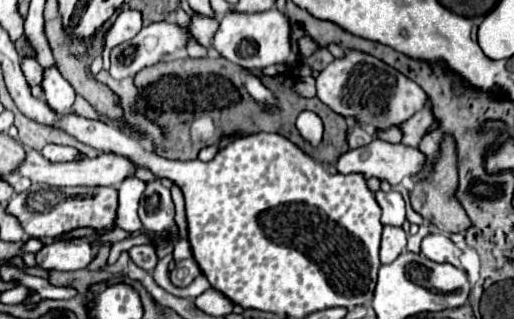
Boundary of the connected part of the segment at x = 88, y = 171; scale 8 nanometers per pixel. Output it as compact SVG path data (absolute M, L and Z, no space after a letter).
M28 149L22 165L16 169L18 175L24 175L32 179L34 183L46 183L46 185L56 185L56 187L72 187L72 185L82 185L82 187L92 187L92 185L110 185L118 187L124 177L134 173L134 163L128 161L126 157L114 155L114 153L102 153L94 159L80 159L80 161L68 161L68 163L52 163L42 157L42 153Z

